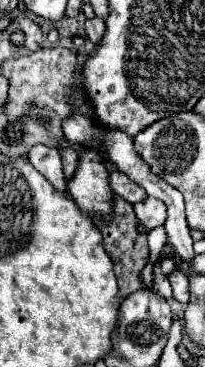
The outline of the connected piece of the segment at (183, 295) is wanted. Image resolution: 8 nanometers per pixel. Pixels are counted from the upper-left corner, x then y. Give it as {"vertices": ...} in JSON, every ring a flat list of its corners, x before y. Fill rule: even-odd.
{"vertices":[[173,269,169,281,173,287,173,299,179,303,187,303,189,301,189,279,179,269]]}

